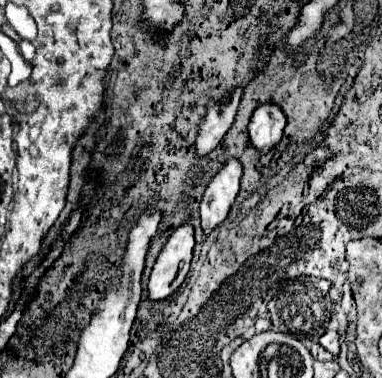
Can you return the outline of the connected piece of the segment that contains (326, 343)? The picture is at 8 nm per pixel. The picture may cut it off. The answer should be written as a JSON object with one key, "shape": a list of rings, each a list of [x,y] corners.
{"shape":[[[325,331],[325,335],[321,335],[319,343],[321,343],[329,353],[333,353],[333,355],[339,353],[339,335],[337,335],[337,331]]]}

